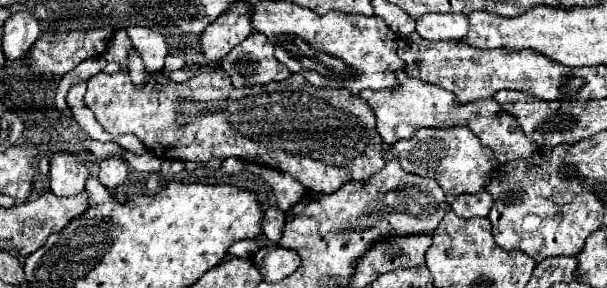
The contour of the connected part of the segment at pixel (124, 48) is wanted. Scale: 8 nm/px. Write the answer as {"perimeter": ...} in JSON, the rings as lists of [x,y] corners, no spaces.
{"perimeter":[[[117,30],[113,36],[111,36],[111,42],[109,42],[109,48],[107,52],[103,54],[103,58],[107,62],[117,62],[119,64],[119,70],[127,70],[127,64],[129,64],[129,52],[133,50],[133,44],[131,44],[131,38],[127,36],[125,30]]]}

